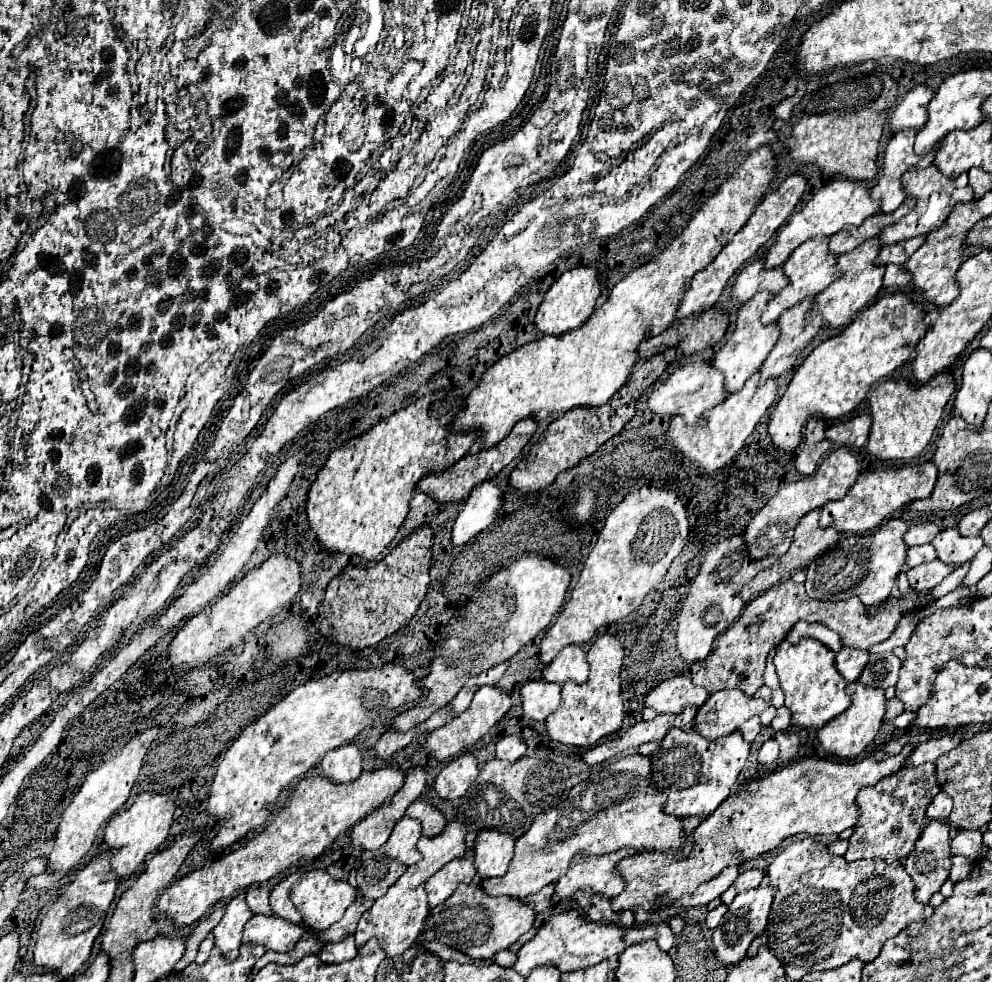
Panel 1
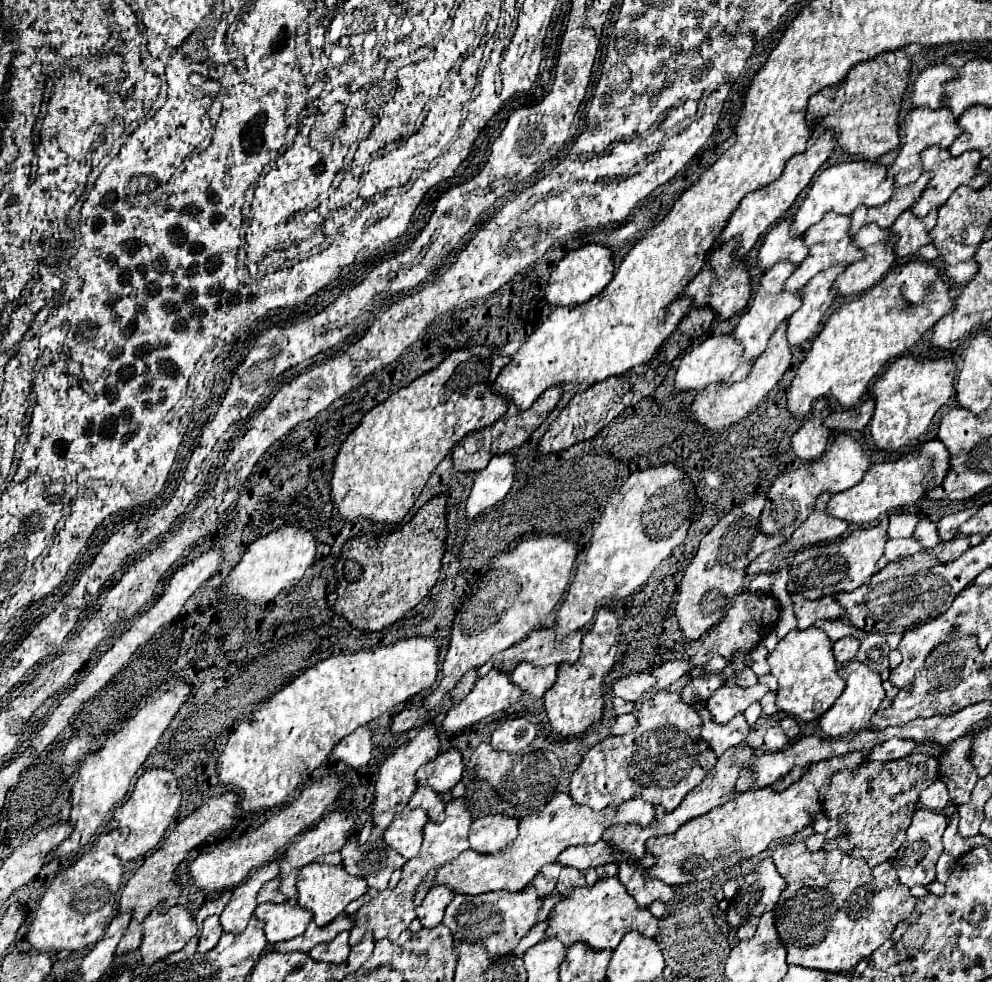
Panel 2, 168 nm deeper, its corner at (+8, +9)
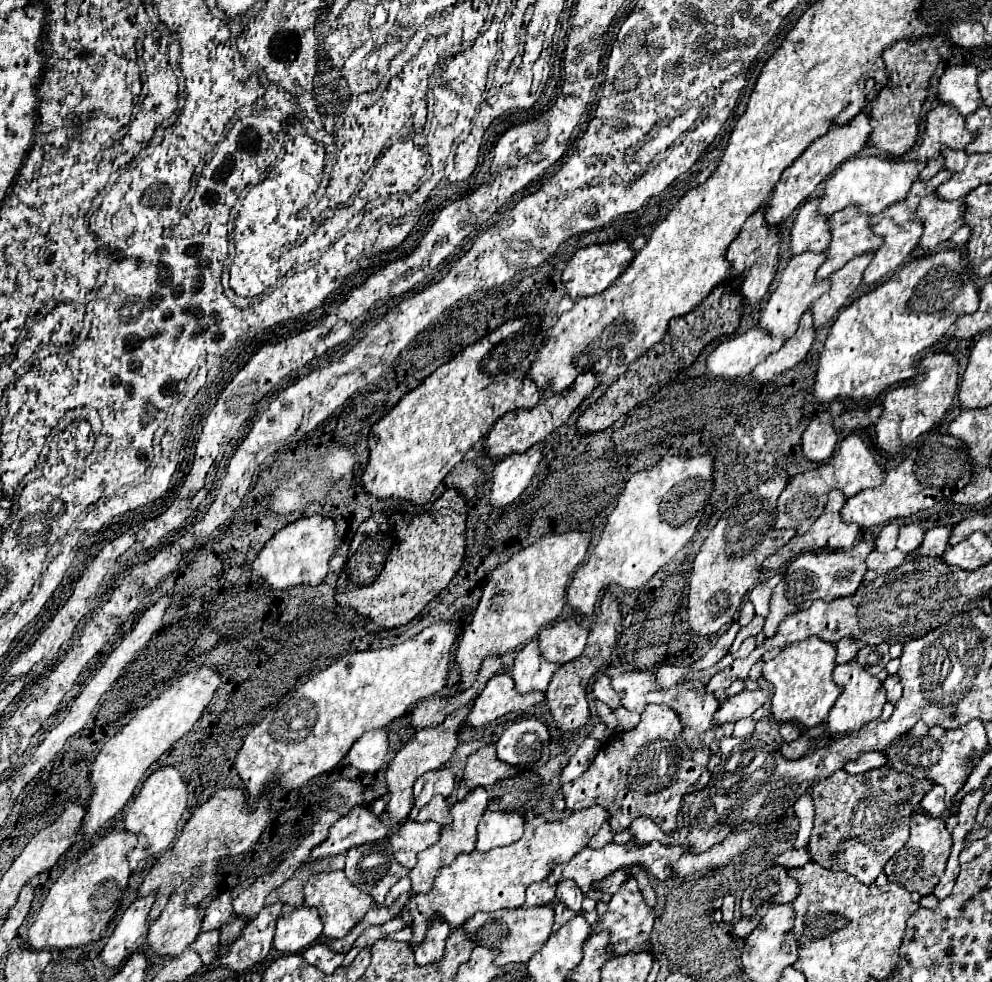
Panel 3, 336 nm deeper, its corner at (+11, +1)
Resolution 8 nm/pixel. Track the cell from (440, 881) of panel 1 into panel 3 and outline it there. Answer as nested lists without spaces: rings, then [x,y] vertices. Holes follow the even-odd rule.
[[[432,924],[432,928],[428,930],[428,940],[424,940],[424,944],[420,948],[416,948],[416,952],[414,952],[416,964],[428,966],[428,964],[440,962],[444,956],[444,946],[446,946],[448,934],[450,934],[448,924]]]

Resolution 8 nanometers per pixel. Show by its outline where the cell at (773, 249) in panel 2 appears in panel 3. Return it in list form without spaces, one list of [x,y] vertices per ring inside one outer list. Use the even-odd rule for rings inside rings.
[[[812,198],[808,200],[792,228],[790,228],[790,240],[792,240],[792,254],[800,254],[800,252],[822,252],[828,248],[830,244],[830,226],[828,226],[828,216],[818,212],[818,204],[820,198]]]

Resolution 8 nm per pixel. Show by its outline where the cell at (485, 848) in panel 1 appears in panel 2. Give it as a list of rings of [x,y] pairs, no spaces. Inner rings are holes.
[[[485,816],[471,824],[469,842],[475,852],[497,854],[509,846],[517,836],[517,820],[509,816]]]

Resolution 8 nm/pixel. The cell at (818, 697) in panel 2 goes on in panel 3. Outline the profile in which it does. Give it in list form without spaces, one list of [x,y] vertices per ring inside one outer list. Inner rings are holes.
[[[810,636],[802,642],[790,644],[788,648],[782,648],[774,660],[762,666],[762,676],[774,686],[772,714],[778,722],[798,722],[806,728],[812,728],[826,720],[830,708],[834,706],[836,698],[842,692],[832,682],[834,658],[836,658],[834,644]]]

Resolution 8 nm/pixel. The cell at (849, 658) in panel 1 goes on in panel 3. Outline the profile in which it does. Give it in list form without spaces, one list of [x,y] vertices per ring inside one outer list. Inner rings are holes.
[[[846,636],[844,640],[840,640],[836,644],[836,650],[838,650],[838,656],[836,656],[836,664],[846,664],[846,662],[852,662],[860,650],[858,646],[858,640],[852,638],[852,636]]]

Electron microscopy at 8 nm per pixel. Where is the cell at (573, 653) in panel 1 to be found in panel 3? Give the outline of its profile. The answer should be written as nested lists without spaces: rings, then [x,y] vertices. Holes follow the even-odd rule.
[[[576,618],[556,622],[552,626],[546,626],[540,632],[538,636],[540,652],[550,662],[556,662],[556,664],[570,662],[584,652],[586,636],[588,636],[586,624],[578,622]]]

